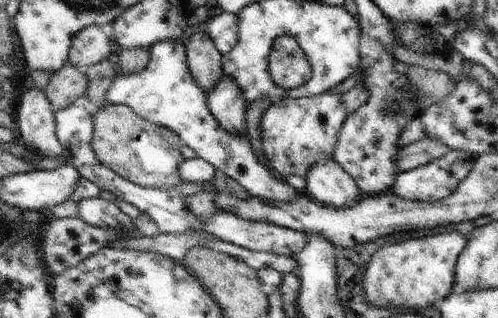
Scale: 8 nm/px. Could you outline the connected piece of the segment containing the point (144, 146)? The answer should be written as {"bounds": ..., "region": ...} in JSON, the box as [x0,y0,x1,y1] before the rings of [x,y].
{"bounds":[93,104,184,190],"region":[[[107,104],[93,116],[93,149],[98,160],[125,178],[140,186],[170,190],[181,183],[178,168],[184,162],[180,137],[170,128],[150,122],[126,104]]]}

